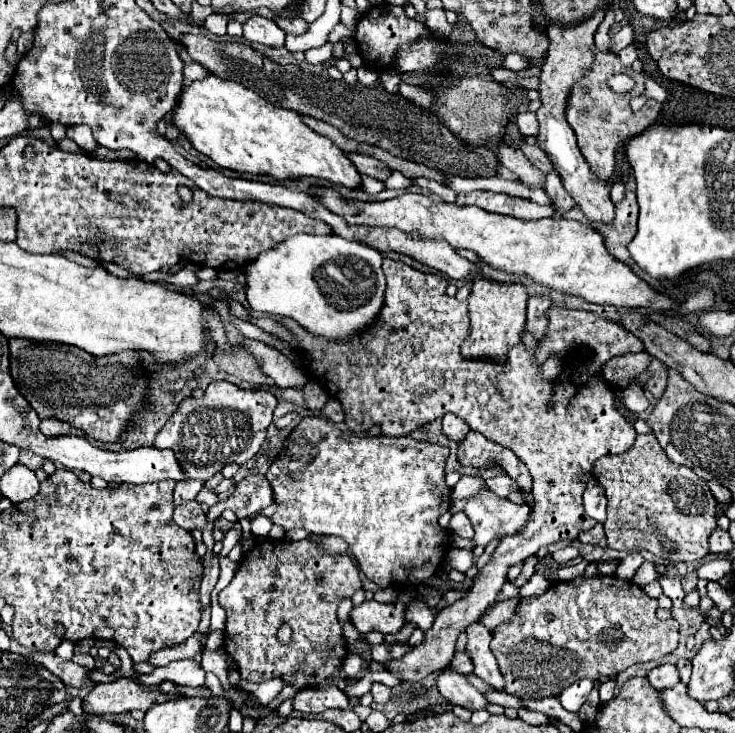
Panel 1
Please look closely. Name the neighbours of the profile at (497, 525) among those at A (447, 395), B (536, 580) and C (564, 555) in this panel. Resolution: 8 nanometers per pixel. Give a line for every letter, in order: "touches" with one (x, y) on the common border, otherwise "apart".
A: touches (522, 525)
B: apart
C: apart

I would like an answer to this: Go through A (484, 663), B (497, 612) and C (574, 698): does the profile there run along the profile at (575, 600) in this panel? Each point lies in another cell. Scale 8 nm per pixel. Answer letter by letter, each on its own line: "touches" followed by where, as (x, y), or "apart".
A: touches (496, 661)
B: touches (511, 618)
C: touches (577, 680)

